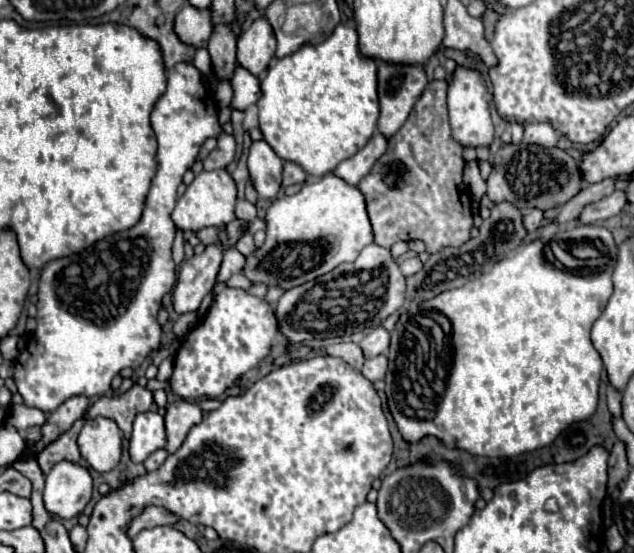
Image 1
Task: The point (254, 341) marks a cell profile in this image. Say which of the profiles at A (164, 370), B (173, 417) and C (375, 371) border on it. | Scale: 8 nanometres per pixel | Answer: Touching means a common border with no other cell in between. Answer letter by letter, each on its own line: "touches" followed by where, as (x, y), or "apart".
A: touches (173, 369)
B: touches (189, 400)
C: apart

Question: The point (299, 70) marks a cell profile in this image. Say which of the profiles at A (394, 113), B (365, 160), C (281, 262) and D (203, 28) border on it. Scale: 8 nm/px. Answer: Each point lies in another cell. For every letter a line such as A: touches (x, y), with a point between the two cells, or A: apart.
A: touches (377, 95)
B: touches (353, 154)
C: touches (321, 176)
D: apart

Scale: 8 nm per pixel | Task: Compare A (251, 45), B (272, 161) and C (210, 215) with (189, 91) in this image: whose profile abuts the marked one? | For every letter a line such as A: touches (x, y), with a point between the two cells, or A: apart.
A: apart
B: apart
C: touches (171, 212)

